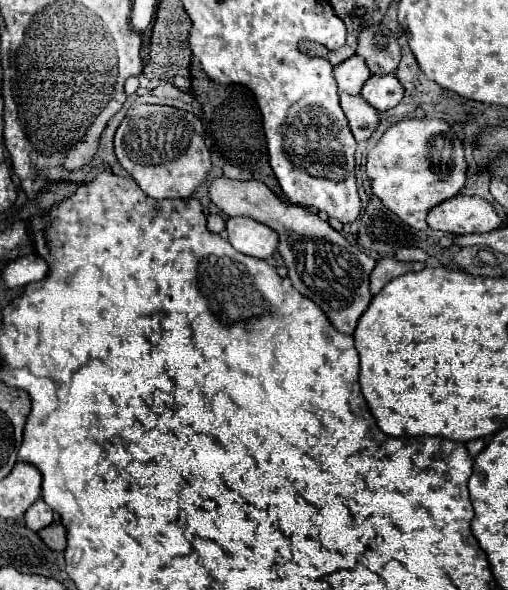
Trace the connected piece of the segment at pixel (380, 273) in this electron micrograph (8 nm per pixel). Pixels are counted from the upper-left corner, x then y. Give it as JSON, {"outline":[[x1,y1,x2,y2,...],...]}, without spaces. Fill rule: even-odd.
{"outline":[[393,257,379,259,371,273,371,295,377,295,381,291,381,287,385,287,391,279,395,279,403,273,421,271,421,269,425,269,425,263,407,263,407,261,399,261]]}

